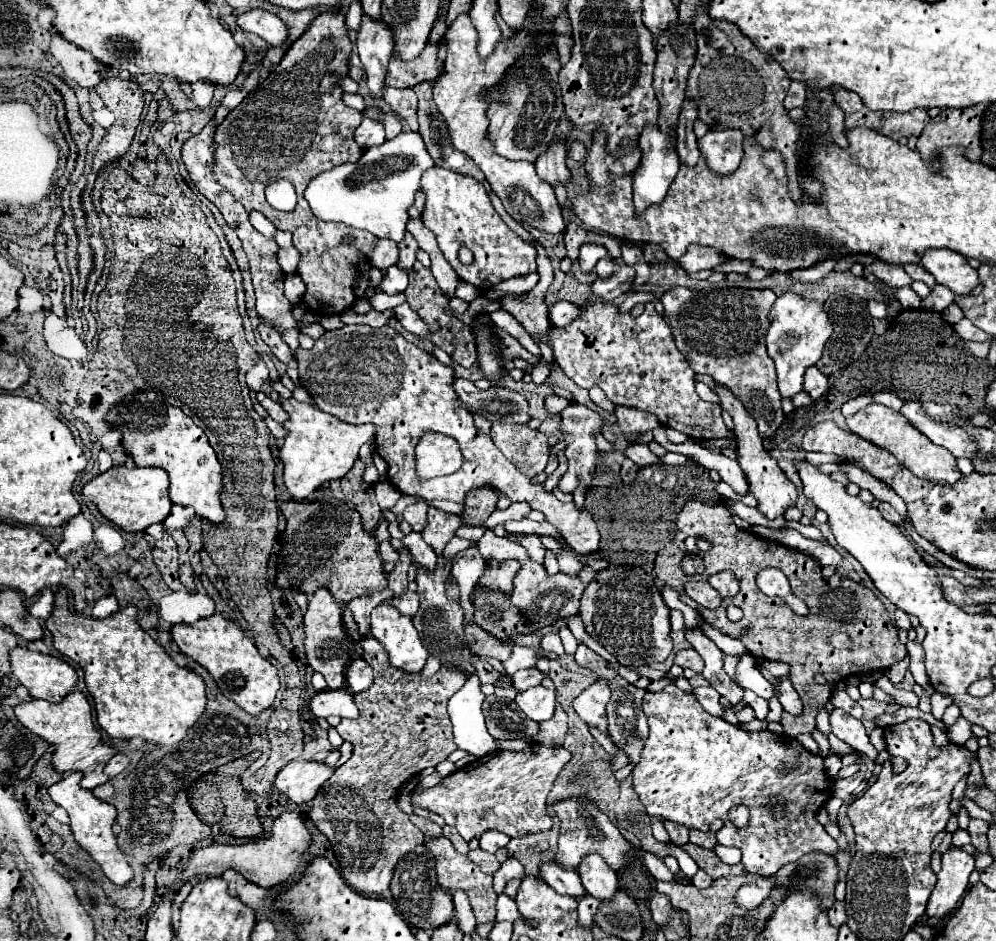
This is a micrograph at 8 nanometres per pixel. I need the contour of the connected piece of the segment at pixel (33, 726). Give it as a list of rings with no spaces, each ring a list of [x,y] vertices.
[[[73,690],[57,704],[39,700],[39,698],[21,702],[15,706],[15,716],[25,728],[29,728],[33,734],[41,736],[51,746],[55,746],[53,760],[51,760],[55,770],[59,770],[61,774],[75,772],[75,770],[83,772],[83,788],[89,788],[89,790],[93,790],[95,786],[105,784],[109,780],[109,776],[103,774],[103,768],[109,762],[109,758],[115,754],[115,750],[101,742],[101,734],[93,726],[91,706],[83,692]]]

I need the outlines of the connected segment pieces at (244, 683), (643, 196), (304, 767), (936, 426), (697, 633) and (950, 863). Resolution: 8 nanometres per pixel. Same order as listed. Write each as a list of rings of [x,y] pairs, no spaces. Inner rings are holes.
[[[211,614],[209,618],[197,620],[195,624],[177,624],[171,628],[171,636],[179,650],[191,660],[199,662],[213,676],[221,692],[239,708],[249,714],[261,714],[273,706],[275,694],[279,690],[277,668],[267,658],[263,658],[257,652],[253,640],[247,638],[243,630],[223,614]]]
[[[645,126],[639,138],[639,148],[641,148],[641,162],[633,174],[633,204],[635,204],[635,214],[643,214],[649,206],[661,204],[675,174],[679,172],[681,160],[673,150],[673,140],[669,140],[667,134],[661,134],[657,126]]]
[[[293,760],[281,768],[275,778],[275,788],[295,804],[305,804],[315,798],[323,782],[333,774],[333,768],[323,762]]]
[[[903,402],[899,414],[905,416],[933,444],[945,446],[955,458],[969,458],[969,454],[973,454],[973,442],[969,442],[969,438],[965,438],[963,430],[957,430],[957,426],[953,426],[953,424],[933,420],[931,416],[927,416],[923,412],[921,404]]]
[[[685,630],[685,636],[705,662],[705,680],[709,680],[709,684],[731,704],[739,704],[743,698],[743,688],[737,686],[723,670],[723,652],[701,630]]]
[[[949,848],[943,854],[943,864],[937,874],[937,886],[927,904],[927,916],[943,918],[947,916],[963,896],[969,874],[975,870],[975,860],[961,848]]]

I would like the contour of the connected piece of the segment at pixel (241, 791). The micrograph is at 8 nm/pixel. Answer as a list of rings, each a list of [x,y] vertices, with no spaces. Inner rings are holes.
[[[253,752],[249,756],[233,760],[225,766],[213,770],[211,774],[205,774],[199,782],[191,785],[188,792],[189,803],[192,808],[195,808],[197,816],[205,824],[219,826],[219,830],[223,834],[237,836],[237,838],[259,838],[259,836],[263,836],[263,824],[261,824],[261,818],[257,814],[257,804],[249,796],[249,792],[245,792],[245,788],[239,782],[239,776],[253,764],[253,760],[259,758],[259,754],[261,752]]]

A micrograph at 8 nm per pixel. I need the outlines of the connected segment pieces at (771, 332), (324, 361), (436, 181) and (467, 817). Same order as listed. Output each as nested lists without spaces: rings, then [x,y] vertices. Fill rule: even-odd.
[[[783,294],[773,304],[771,312],[771,326],[767,330],[767,352],[777,366],[777,382],[781,398],[793,398],[797,392],[803,390],[803,376],[809,366],[813,366],[825,348],[825,342],[833,334],[831,322],[817,302],[805,302],[797,294]]]
[[[343,326],[317,338],[311,350],[295,350],[295,360],[299,364],[299,384],[309,392],[317,408],[349,424],[371,422],[377,426],[375,452],[385,458],[389,464],[387,478],[403,494],[421,496],[425,500],[465,502],[471,488],[491,484],[497,492],[507,494],[511,502],[525,500],[533,510],[543,512],[547,522],[551,522],[579,554],[599,548],[599,530],[591,514],[577,510],[575,504],[557,500],[543,488],[543,484],[531,484],[531,480],[501,454],[491,436],[485,436],[475,428],[473,416],[453,394],[453,368],[443,366],[433,354],[427,354],[419,346],[407,342],[391,326]],[[425,430],[453,436],[459,442],[463,452],[461,470],[445,478],[417,478],[413,450]]]
[[[435,166],[423,174],[421,190],[425,192],[425,208],[421,216],[423,224],[437,236],[439,248],[463,282],[469,282],[481,290],[489,290],[501,280],[525,276],[537,270],[535,246],[521,240],[501,220],[481,182],[471,176],[463,176],[453,170]],[[461,244],[465,244],[473,252],[471,264],[463,264],[459,260]]]
[[[527,744],[523,750],[519,752],[507,752],[507,750],[497,750],[453,774],[449,774],[447,778],[443,778],[437,786],[427,788],[427,790],[415,790],[411,802],[427,808],[435,814],[439,814],[441,818],[445,818],[445,822],[453,828],[457,828],[457,832],[469,842],[471,838],[479,838],[485,830],[501,830],[511,838],[529,834],[529,832],[541,832],[551,828],[553,822],[549,822],[549,814],[547,814],[547,796],[553,788],[553,782],[557,780],[561,768],[569,762],[571,752],[565,750],[563,746],[559,748],[549,748],[543,744]]]

